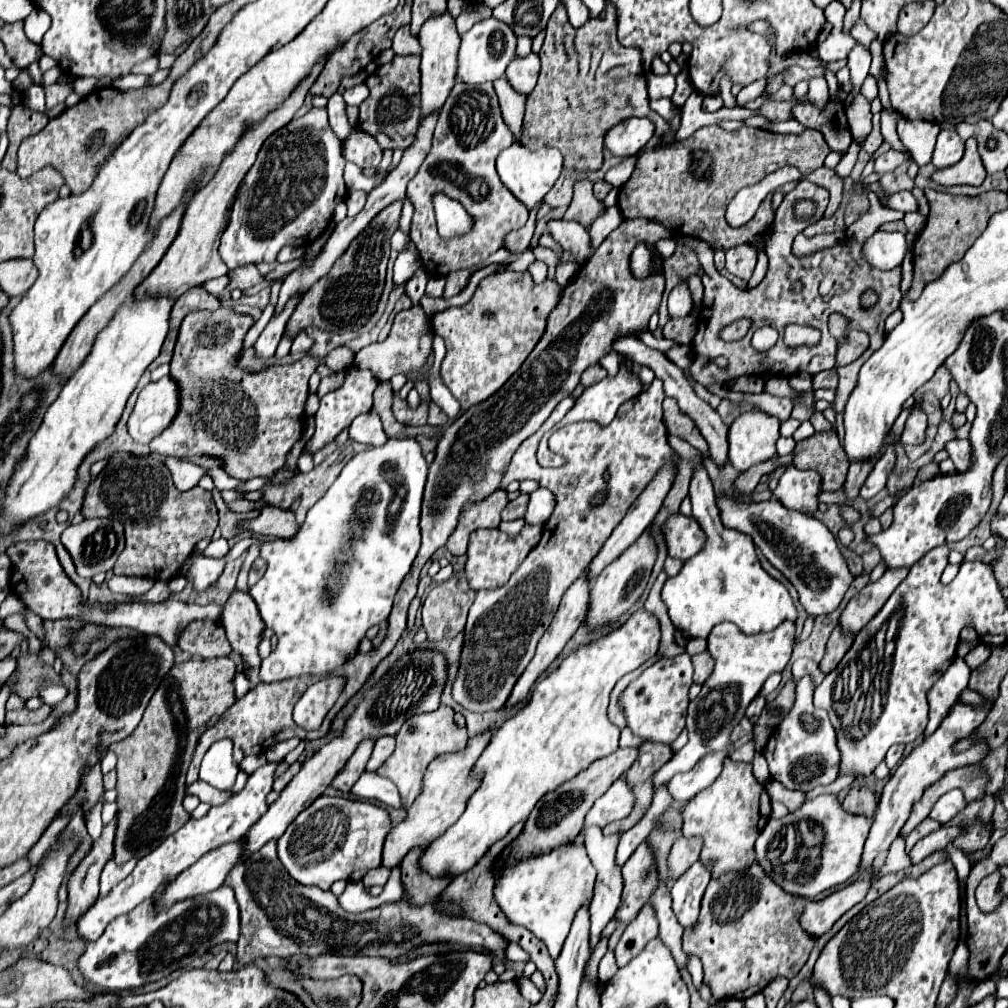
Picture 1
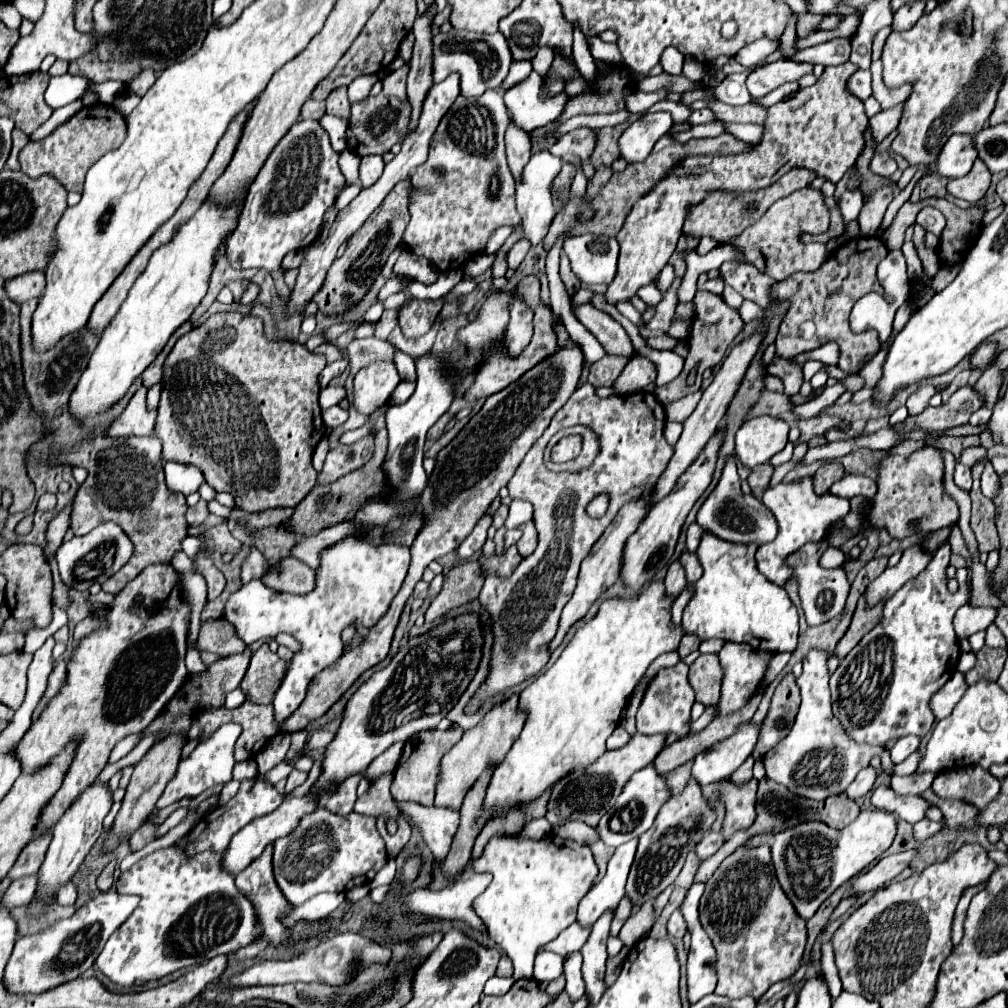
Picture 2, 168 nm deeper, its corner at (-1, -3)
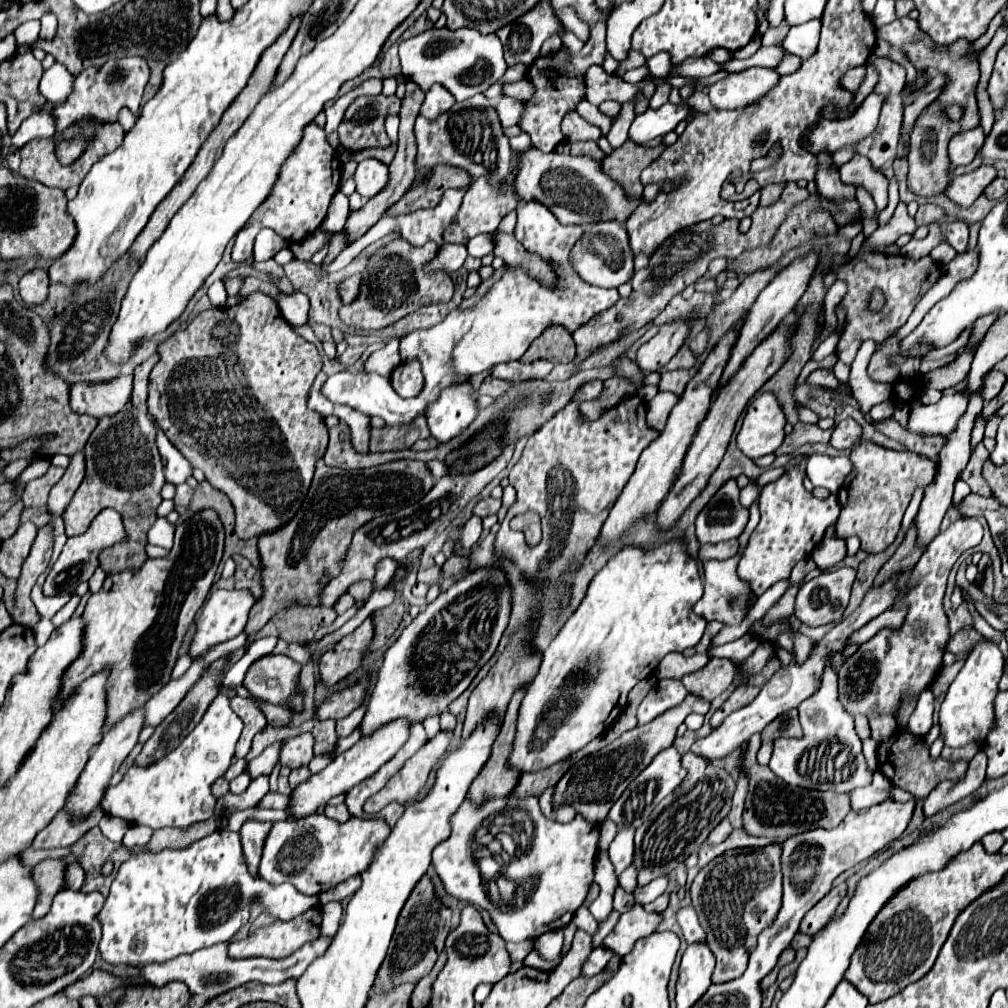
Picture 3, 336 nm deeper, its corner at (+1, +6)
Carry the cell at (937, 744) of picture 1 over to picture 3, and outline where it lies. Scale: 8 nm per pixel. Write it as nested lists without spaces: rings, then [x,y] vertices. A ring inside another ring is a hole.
[[[982,641],[968,655],[962,671],[952,681],[942,707],[940,707],[940,737],[948,747],[966,747],[970,743],[982,745],[994,727],[994,699],[998,695],[998,683],[1004,669],[1002,651],[994,641]]]

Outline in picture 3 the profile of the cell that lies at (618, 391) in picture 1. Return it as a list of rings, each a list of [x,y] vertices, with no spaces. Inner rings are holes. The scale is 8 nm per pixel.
[[[674,321],[662,325],[658,335],[646,341],[644,345],[640,345],[640,349],[636,351],[636,359],[634,359],[636,365],[644,373],[660,371],[676,355],[680,345],[686,341],[686,335],[688,335],[686,321]]]

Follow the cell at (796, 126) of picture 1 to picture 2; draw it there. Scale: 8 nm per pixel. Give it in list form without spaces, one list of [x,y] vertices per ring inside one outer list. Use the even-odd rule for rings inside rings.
[[[724,122],[724,132],[738,136],[738,140],[746,144],[758,144],[762,138],[762,126],[760,124],[734,124],[734,122]]]

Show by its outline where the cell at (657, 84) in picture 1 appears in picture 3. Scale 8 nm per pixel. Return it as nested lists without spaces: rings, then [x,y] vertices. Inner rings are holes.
[[[750,67],[711,85],[708,95],[716,109],[742,109],[760,101],[770,91],[770,87],[778,83],[778,79],[780,75],[774,69]]]

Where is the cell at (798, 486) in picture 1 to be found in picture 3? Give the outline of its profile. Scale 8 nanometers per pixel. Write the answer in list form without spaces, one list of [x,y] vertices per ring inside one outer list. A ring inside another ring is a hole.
[[[796,465],[786,469],[786,473],[768,485],[762,487],[758,509],[760,509],[760,523],[750,535],[748,547],[742,553],[738,575],[754,587],[754,593],[760,597],[768,587],[776,581],[788,579],[792,567],[804,557],[812,553],[812,549],[822,541],[824,531],[840,517],[840,501],[838,497],[816,499],[808,493],[802,485],[804,479],[804,465]]]

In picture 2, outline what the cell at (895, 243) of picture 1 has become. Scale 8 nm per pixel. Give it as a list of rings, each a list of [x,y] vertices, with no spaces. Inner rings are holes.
[[[890,250],[888,256],[878,266],[878,280],[888,294],[892,294],[898,302],[908,300],[910,280],[906,274],[906,260],[902,250]]]

